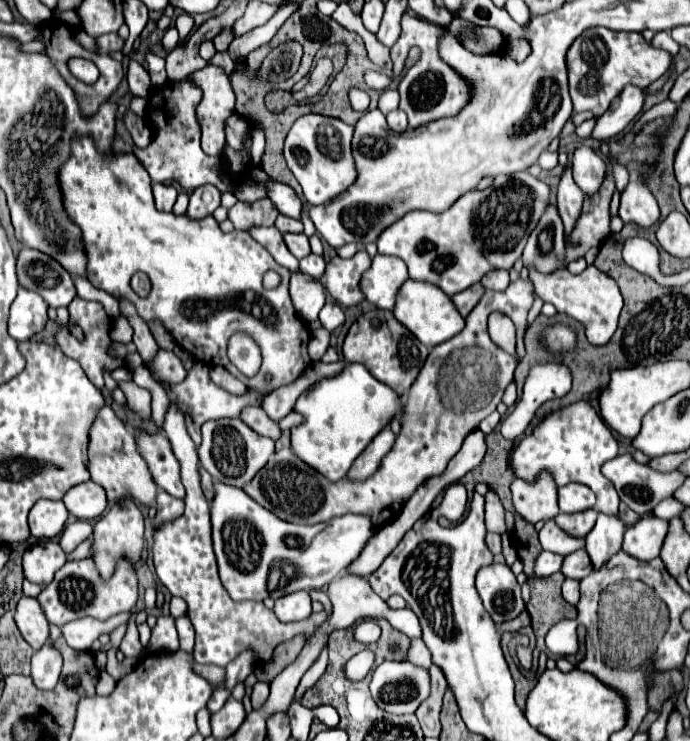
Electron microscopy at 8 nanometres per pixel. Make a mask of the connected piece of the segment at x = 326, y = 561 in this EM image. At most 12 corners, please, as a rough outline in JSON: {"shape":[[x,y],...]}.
{"shape":[[215,482],[231,600],[327,586],[377,532],[367,516],[279,520]]}

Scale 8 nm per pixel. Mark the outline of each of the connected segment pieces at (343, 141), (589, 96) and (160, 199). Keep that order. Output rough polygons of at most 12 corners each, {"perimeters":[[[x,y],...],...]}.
{"perimeters":[[[301,116],[285,160],[309,204],[355,182],[353,126]],[[585,30],[569,50],[575,112],[601,116],[673,56],[637,32]],[[153,184],[155,206],[171,212],[177,190],[165,184]]]}

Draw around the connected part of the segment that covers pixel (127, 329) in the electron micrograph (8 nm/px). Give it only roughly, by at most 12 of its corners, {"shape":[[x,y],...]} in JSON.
{"shape":[[127,319],[113,321],[110,338],[123,344],[132,341],[133,329]]}

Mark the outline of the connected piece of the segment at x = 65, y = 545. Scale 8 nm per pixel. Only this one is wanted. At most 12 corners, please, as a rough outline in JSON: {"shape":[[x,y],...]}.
{"shape":[[67,524],[59,544],[69,554],[91,536],[91,524]]}

